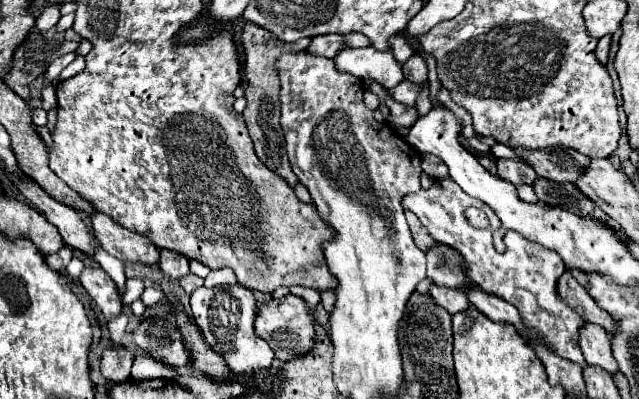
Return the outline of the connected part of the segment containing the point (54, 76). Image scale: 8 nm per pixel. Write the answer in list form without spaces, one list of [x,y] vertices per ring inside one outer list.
[[[73,52],[73,54],[65,54],[63,58],[55,60],[55,62],[45,70],[45,74],[41,76],[43,84],[57,84],[57,82],[59,82],[59,74],[61,74],[61,70],[63,70],[75,56],[77,56],[77,54]]]

